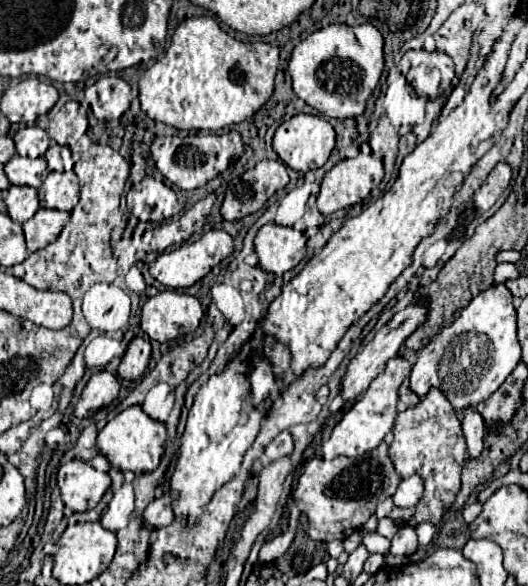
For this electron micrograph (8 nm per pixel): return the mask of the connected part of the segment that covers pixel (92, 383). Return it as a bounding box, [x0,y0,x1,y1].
[75,370,119,418]

